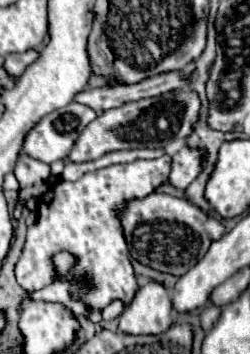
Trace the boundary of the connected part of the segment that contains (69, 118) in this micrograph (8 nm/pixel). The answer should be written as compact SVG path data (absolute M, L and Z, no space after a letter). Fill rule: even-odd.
M69 103L53 113L41 117L41 121L27 133L21 151L43 163L53 163L69 155L77 135L93 121L97 113L81 103Z

